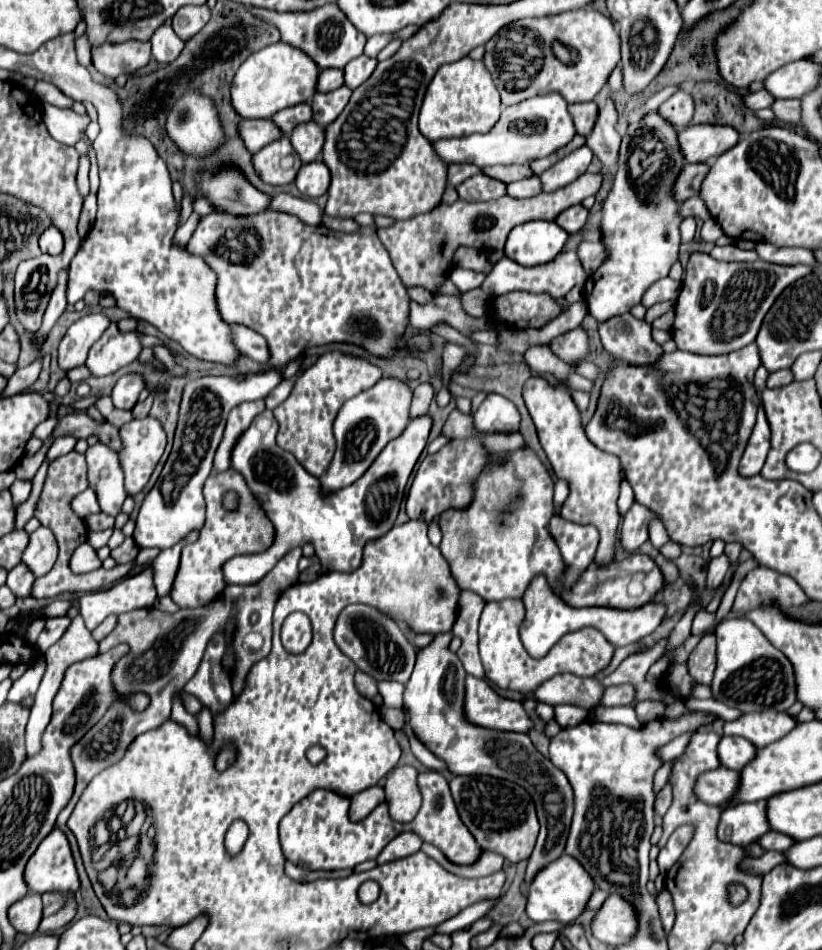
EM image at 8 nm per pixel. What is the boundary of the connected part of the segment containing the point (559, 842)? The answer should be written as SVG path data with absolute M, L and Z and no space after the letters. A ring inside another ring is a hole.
M439 632L433 636L429 646L417 652L415 670L409 682L405 684L403 694L407 724L437 758L447 762L449 772L497 776L519 784L529 792L529 796L533 796L541 832L527 864L525 884L529 886L533 882L533 876L537 876L539 868L551 864L565 852L565 842L573 816L573 790L565 774L559 768L555 768L549 758L543 758L543 754L531 744L527 734L485 730L465 720L463 694L467 672L457 654L449 650L451 638L453 638L451 632Z

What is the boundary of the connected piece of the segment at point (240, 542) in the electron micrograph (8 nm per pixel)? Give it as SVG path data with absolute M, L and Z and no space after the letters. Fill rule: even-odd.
M233 468L211 474L205 482L205 502L207 502L207 520L201 528L197 542L187 544L181 552L181 566L171 590L171 598L179 608L197 608L211 602L225 588L225 580L221 576L221 566L229 558L237 554L257 554L268 549L275 538L273 524L265 518L261 510L253 512L253 496L245 486L245 479ZM227 492L235 492L239 496L239 508L227 510L221 500Z

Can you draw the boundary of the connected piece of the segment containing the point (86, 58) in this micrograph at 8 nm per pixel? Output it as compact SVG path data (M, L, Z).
M81 36L75 46L77 46L77 58L79 58L79 62L81 62L85 68L89 68L93 62L91 62L91 52L89 52L89 42L87 42L87 38Z

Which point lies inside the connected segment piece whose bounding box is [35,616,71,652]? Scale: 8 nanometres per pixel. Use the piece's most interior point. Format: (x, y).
(54, 628)

